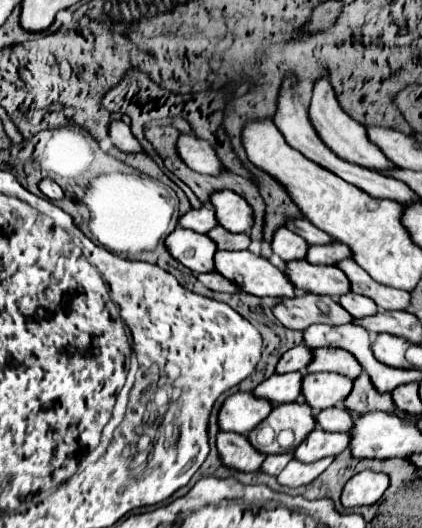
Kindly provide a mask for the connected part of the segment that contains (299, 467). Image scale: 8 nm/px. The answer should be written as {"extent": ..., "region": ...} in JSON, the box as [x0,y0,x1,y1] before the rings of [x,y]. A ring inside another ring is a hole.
{"extent":[278,456,332,488],"region":[[[332,456],[324,458],[324,460],[318,460],[314,464],[302,464],[302,462],[296,462],[296,460],[290,460],[286,464],[286,468],[282,470],[278,482],[282,486],[290,486],[290,488],[298,488],[298,486],[304,486],[304,484],[310,484],[318,474],[322,474],[330,464],[332,464]]]}

